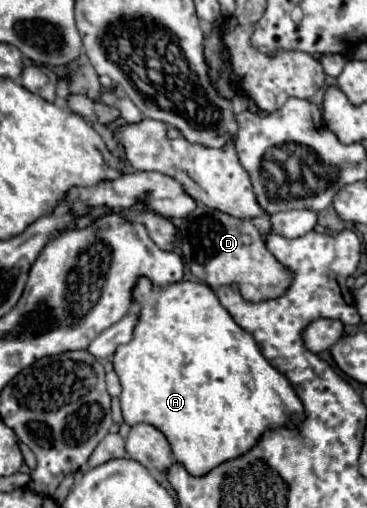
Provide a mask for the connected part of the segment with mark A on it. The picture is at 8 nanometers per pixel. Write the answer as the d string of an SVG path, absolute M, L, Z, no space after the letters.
M140 276L132 290L132 300L140 304L134 338L118 346L112 358L114 372L122 384L122 416L130 426L138 422L156 426L170 442L174 458L182 462L190 474L206 474L214 466L244 454L268 428L286 424L294 428L304 420L302 402L290 382L270 366L254 338L234 322L210 286L180 280L160 288L154 286L150 278Z

